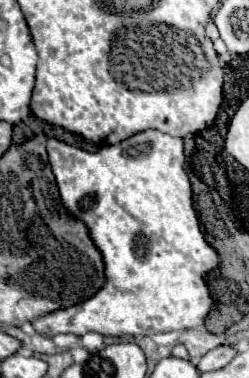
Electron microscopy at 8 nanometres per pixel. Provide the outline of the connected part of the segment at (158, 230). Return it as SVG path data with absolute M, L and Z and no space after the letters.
M145 130L119 144L101 146L99 152L87 152L57 138L49 138L47 154L63 208L69 216L81 220L91 232L91 240L95 240L95 248L99 248L103 256L107 284L103 284L103 288L83 304L61 308L59 312L49 312L47 316L33 320L33 328L47 336L67 332L77 336L87 332L103 336L153 336L157 332L203 326L203 320L213 306L203 278L209 270L217 268L219 256L205 242L193 210L191 184L183 170L183 140L159 130Z

